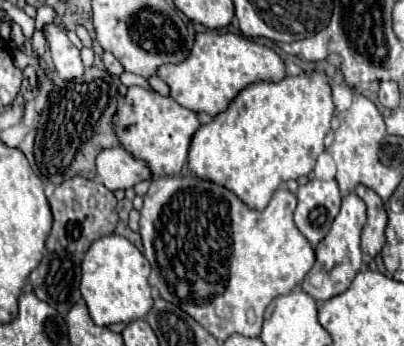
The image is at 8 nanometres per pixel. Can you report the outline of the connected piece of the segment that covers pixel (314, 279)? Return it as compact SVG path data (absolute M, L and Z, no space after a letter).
M356 193L344 195L342 205L340 205L340 213L336 215L328 235L314 249L316 251L316 263L310 269L310 273L304 277L304 281L300 283L300 289L304 293L314 297L316 301L326 301L326 299L332 299L332 297L344 293L350 287L354 275L362 267L360 238L364 223L366 223L366 205L364 205L364 201L360 201L360 197L356 197Z

